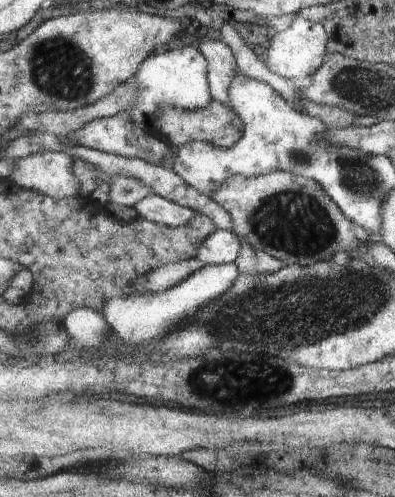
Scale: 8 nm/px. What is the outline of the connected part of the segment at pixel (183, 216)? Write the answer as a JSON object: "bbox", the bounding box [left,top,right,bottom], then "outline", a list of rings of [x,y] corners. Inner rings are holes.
{"bbox":[134,194,198,229],"outline":[[[156,194],[142,199],[142,202],[139,202],[134,208],[140,217],[173,229],[190,224],[198,214],[195,210],[177,205]]]}

